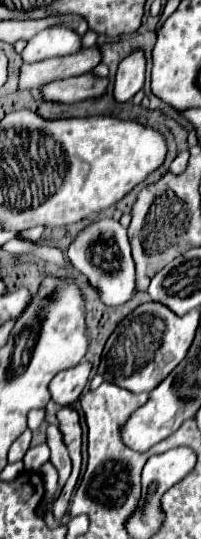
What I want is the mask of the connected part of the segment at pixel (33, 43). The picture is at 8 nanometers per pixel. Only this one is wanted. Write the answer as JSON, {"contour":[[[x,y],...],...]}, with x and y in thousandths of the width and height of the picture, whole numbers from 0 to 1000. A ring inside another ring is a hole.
{"contour":[[[264,48],[164,67],[104,96],[124,115],[194,115],[274,104],[343,104],[413,93],[413,67],[323,48]]]}

